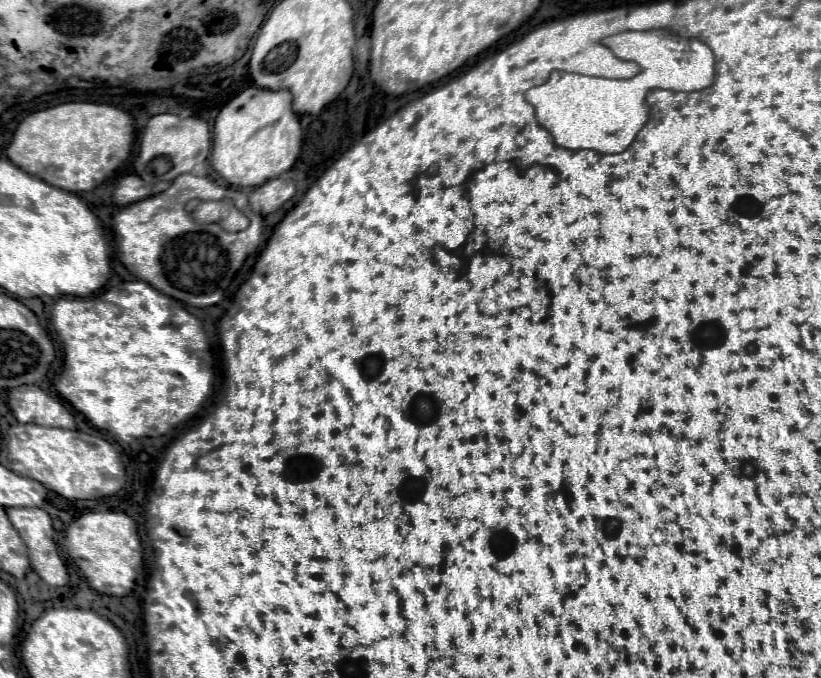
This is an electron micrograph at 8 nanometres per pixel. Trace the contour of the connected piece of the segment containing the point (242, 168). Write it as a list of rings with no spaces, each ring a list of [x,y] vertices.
[[[245,88],[229,104],[223,106],[213,128],[211,166],[233,186],[255,188],[291,170],[301,152],[301,124],[291,108],[291,92]]]

